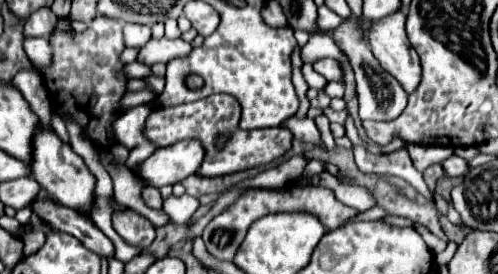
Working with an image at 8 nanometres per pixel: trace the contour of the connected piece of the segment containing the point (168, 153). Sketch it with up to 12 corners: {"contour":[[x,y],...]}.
{"contour":[[200,140],[158,148],[138,166],[144,186],[168,186],[198,172]]}

